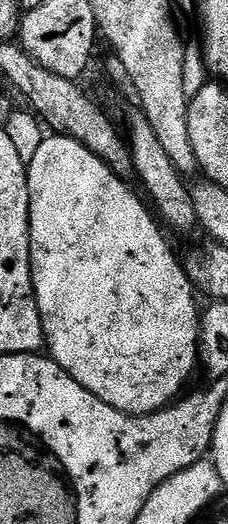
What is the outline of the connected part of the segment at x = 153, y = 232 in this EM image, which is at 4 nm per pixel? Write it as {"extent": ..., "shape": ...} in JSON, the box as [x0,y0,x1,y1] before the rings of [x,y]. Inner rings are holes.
{"extent":[26,134,200,415],"shape":[[[51,134],[43,138],[36,157],[32,157],[28,164],[26,180],[30,190],[30,272],[34,282],[34,300],[38,302],[42,314],[42,328],[46,334],[45,346],[48,348],[49,358],[59,363],[77,383],[84,385],[84,389],[100,397],[100,401],[112,405],[126,415],[153,415],[155,411],[171,406],[179,398],[178,390],[185,385],[186,378],[193,373],[194,367],[196,371],[200,306],[198,307],[197,301],[194,300],[196,288],[186,276],[185,266],[174,256],[173,249],[166,244],[166,239],[162,236],[163,228],[159,220],[145,202],[142,204],[138,200],[139,192],[134,192],[127,180],[108,169],[108,165],[104,165],[104,161],[100,161],[96,153],[80,145],[80,141],[70,139],[66,135]]]}

